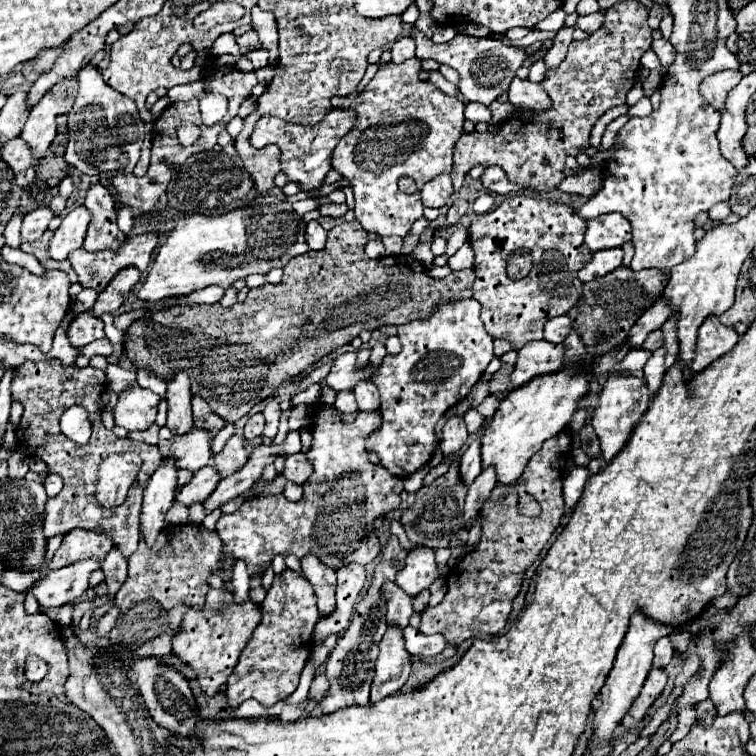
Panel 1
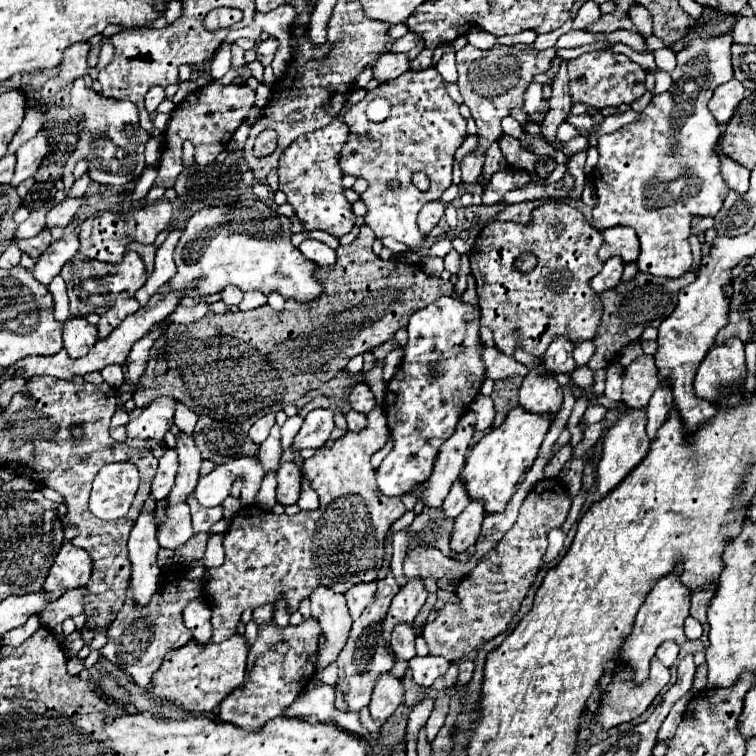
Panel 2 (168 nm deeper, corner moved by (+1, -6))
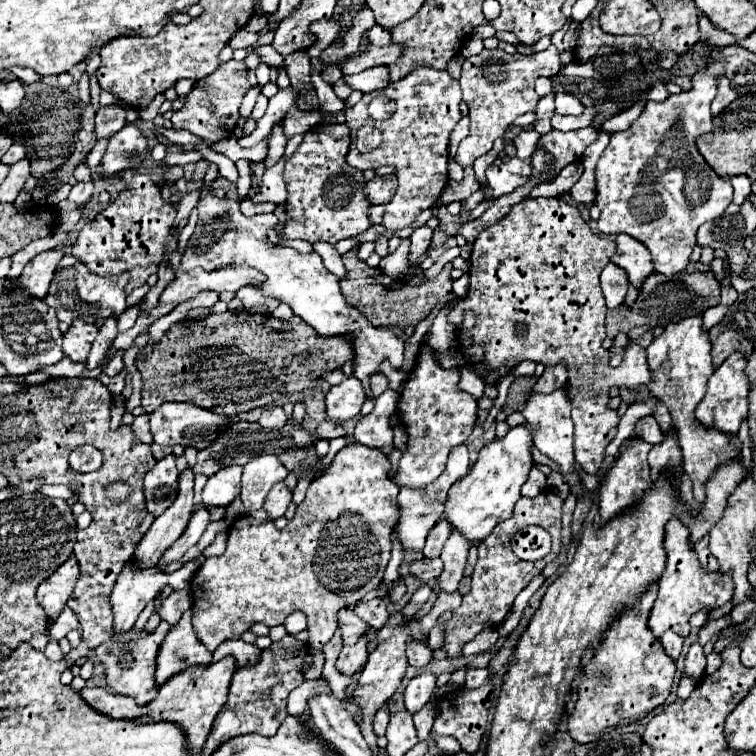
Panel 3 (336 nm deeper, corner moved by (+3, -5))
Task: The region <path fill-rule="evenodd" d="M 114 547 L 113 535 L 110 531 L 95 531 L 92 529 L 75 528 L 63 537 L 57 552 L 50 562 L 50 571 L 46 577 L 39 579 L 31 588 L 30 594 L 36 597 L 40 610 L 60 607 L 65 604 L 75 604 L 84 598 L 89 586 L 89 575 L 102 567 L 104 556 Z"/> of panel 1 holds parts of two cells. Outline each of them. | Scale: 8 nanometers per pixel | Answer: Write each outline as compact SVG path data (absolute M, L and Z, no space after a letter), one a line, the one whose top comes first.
M75 528L63 537L57 552L50 562L50 570L72 565L76 561L88 557L104 557L114 547L113 535L110 531Z
M88 557L62 567L50 570L46 577L39 579L30 594L36 597L40 610L75 604L84 598L89 586L89 575L102 567L103 557Z

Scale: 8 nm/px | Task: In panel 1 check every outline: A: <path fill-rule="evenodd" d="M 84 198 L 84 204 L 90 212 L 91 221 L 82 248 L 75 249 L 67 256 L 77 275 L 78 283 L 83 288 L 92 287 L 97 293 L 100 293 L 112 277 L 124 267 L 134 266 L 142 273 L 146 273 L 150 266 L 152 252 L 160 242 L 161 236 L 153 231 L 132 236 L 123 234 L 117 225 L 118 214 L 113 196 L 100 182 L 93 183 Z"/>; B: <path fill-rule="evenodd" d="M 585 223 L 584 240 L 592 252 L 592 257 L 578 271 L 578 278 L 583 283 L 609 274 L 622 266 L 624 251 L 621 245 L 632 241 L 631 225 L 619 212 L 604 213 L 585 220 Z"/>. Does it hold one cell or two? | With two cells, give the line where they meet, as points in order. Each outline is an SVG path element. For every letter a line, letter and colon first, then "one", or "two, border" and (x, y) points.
A: two, border (125, 235), (121, 246), (114, 250), (89, 251), (81, 248)
B: two, border (620, 247), (601, 248), (592, 252)

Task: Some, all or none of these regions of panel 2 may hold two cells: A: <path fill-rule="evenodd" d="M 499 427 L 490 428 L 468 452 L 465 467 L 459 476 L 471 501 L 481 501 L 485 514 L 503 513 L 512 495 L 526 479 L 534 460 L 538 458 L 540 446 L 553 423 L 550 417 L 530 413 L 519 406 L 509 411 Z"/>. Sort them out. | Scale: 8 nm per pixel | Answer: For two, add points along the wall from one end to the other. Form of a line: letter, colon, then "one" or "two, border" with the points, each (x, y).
A: one

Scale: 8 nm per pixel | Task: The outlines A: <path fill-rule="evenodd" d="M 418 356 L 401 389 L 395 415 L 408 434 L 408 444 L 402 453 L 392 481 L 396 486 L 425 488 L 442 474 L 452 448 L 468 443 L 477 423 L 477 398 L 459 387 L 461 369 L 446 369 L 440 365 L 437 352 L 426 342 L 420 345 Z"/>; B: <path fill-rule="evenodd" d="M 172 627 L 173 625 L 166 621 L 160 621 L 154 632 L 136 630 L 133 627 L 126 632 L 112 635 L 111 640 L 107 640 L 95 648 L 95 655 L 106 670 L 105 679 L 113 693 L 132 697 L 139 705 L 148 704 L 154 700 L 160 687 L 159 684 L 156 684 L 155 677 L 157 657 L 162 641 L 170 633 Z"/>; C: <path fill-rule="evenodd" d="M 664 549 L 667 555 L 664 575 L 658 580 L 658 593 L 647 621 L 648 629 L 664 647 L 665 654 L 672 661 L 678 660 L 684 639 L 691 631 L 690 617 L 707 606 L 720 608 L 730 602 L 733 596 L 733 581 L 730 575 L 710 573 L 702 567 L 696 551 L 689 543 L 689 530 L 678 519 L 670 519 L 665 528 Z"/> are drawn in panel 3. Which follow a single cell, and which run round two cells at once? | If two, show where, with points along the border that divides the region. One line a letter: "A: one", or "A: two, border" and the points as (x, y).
A: one
B: one
C: two, border (684, 638), (674, 631), (667, 630), (659, 639)

